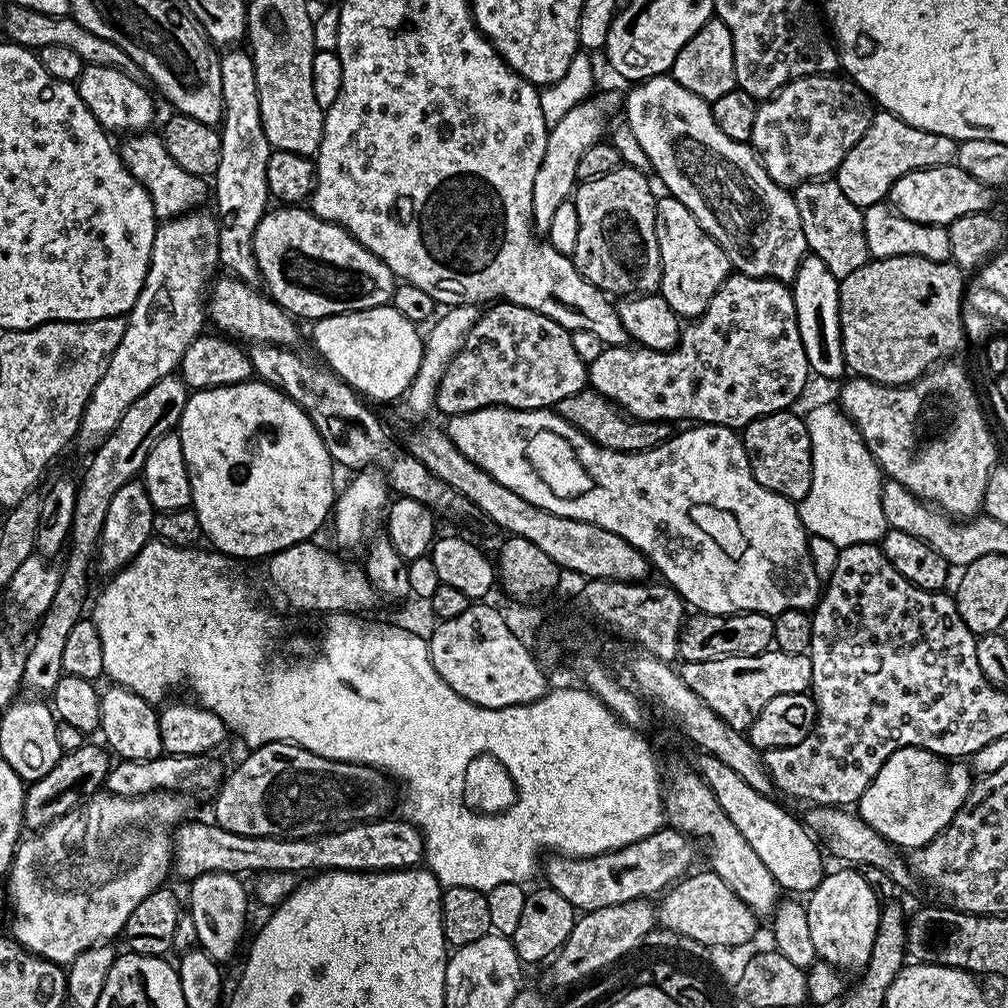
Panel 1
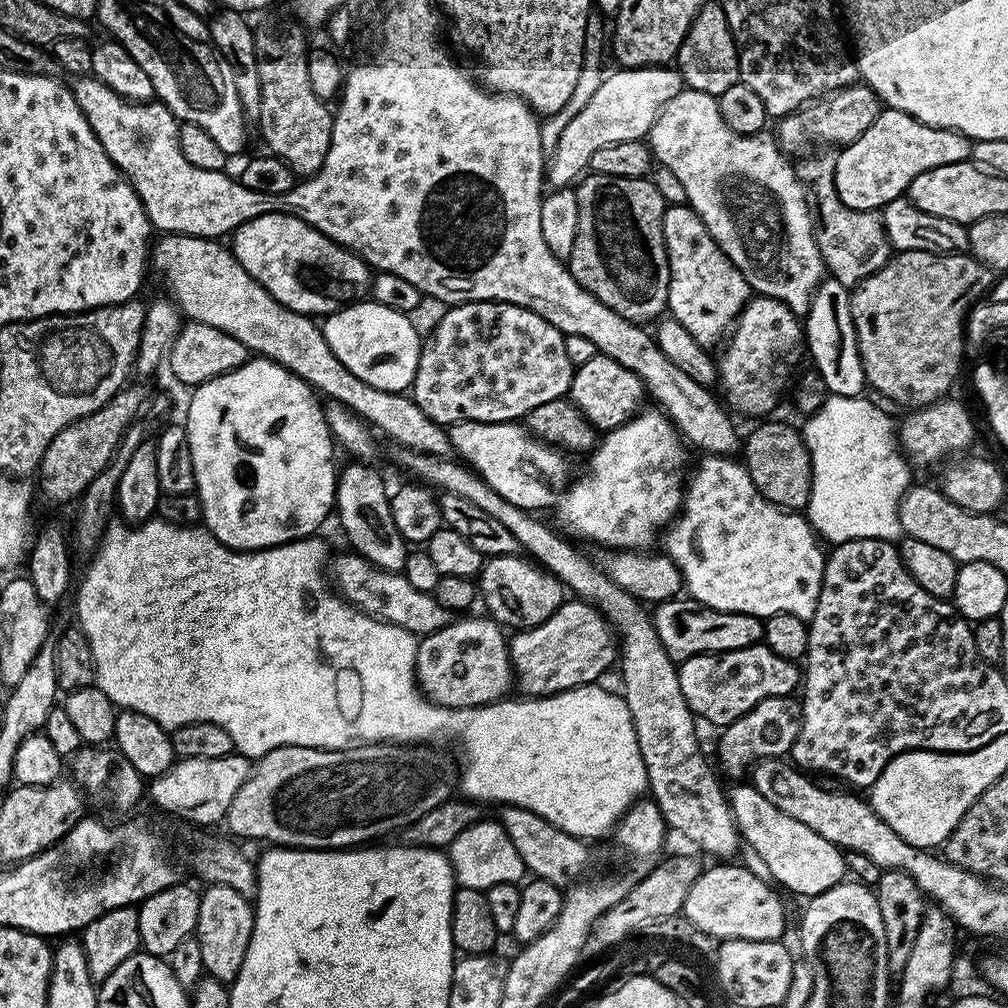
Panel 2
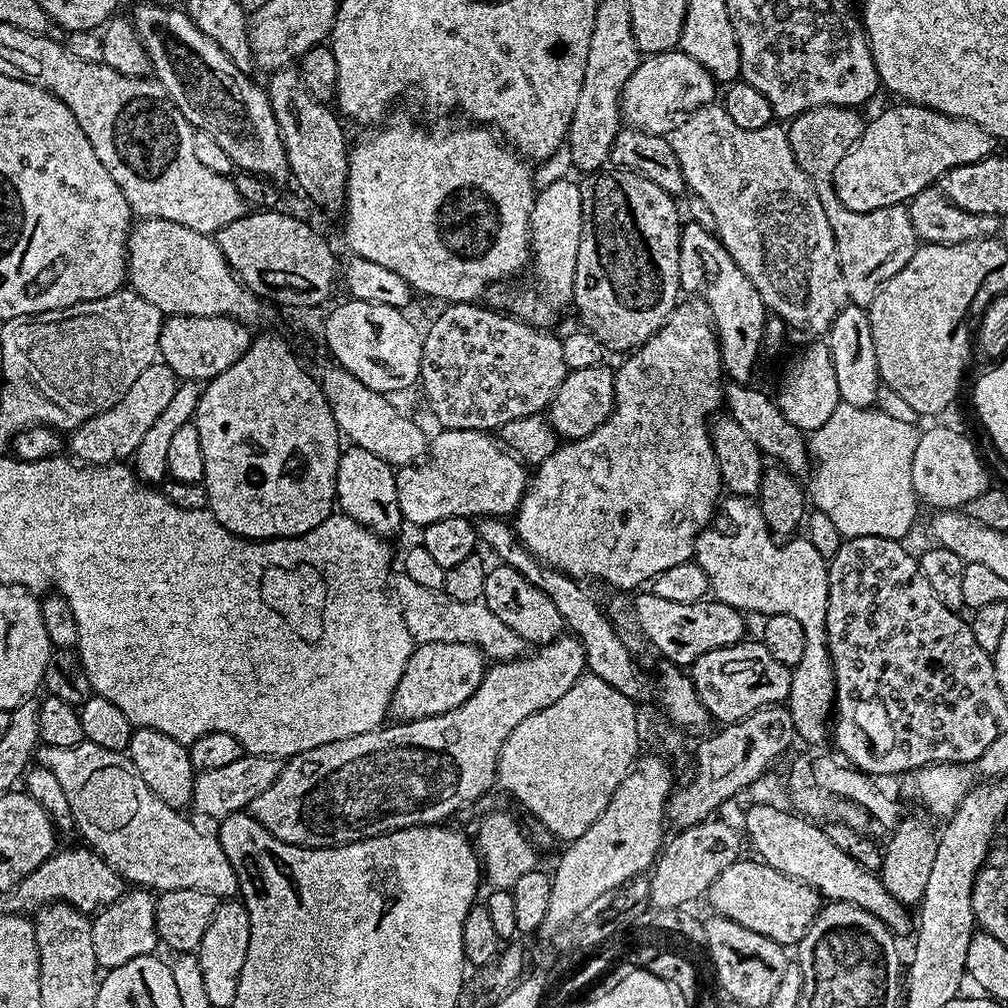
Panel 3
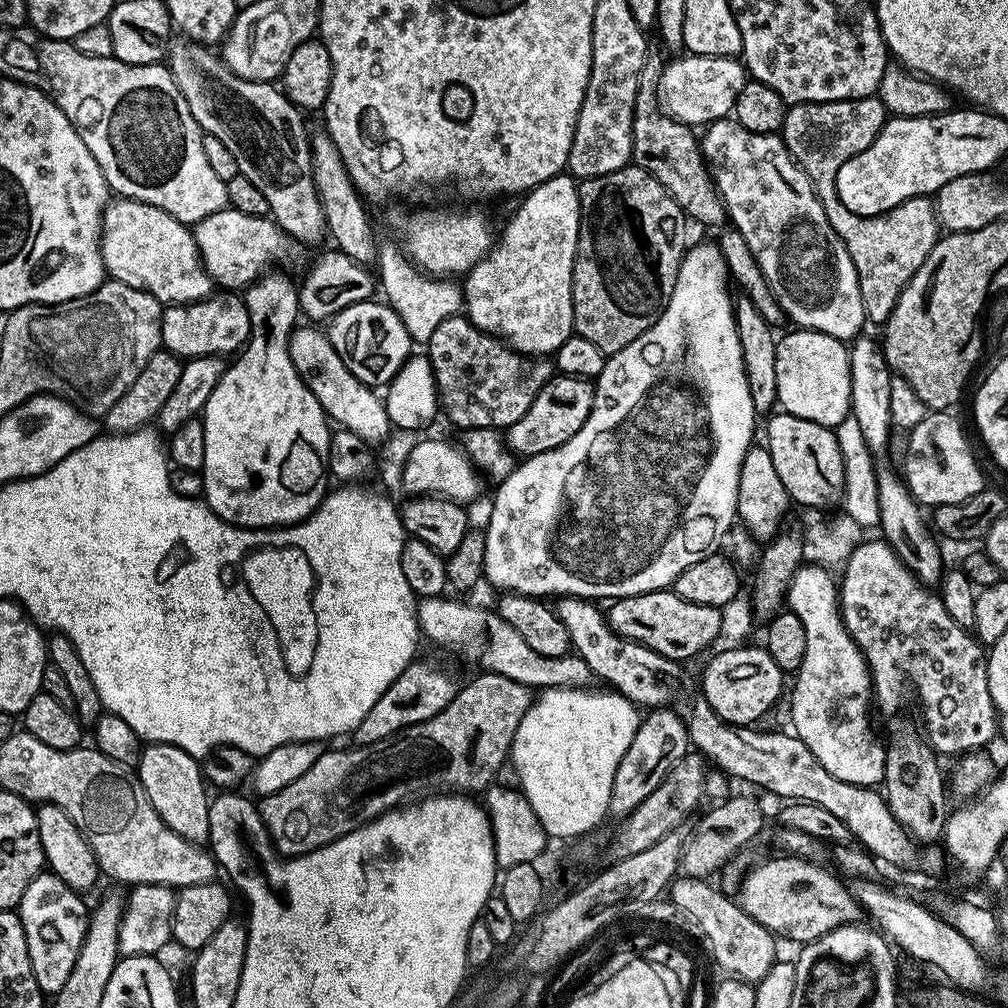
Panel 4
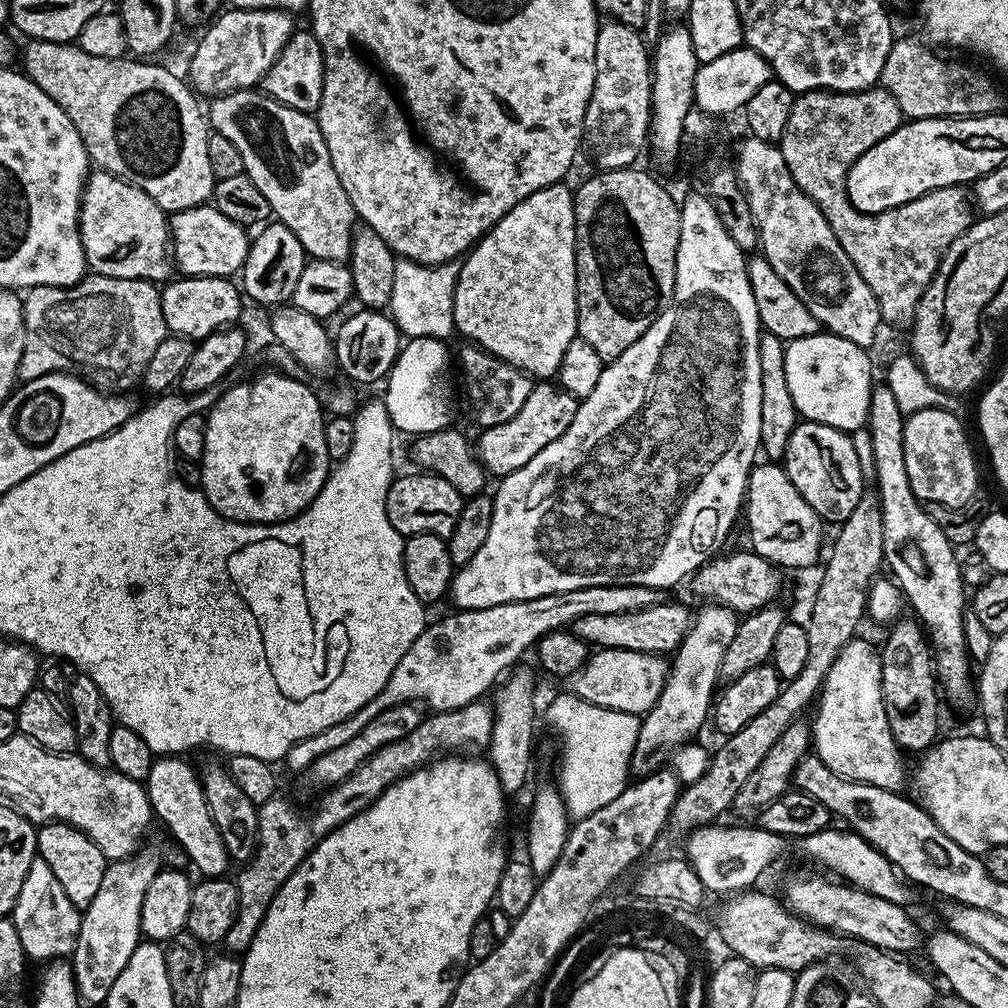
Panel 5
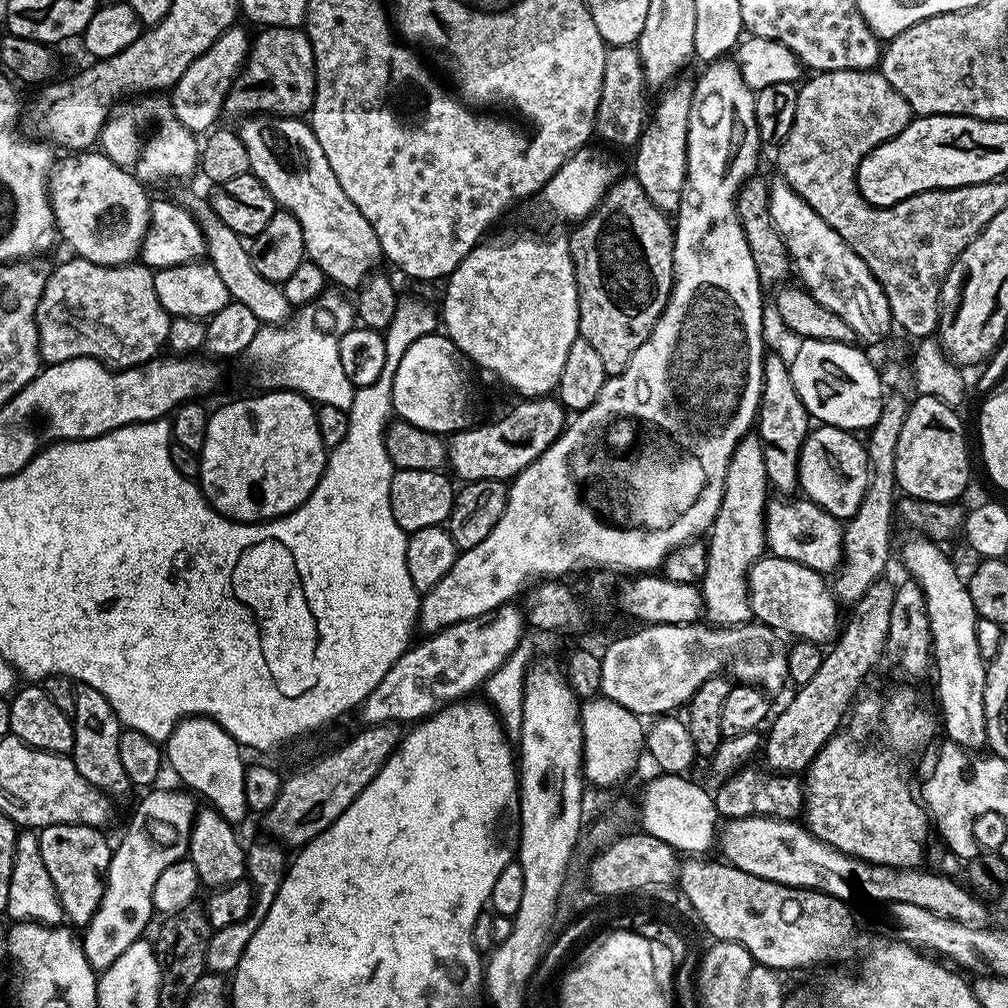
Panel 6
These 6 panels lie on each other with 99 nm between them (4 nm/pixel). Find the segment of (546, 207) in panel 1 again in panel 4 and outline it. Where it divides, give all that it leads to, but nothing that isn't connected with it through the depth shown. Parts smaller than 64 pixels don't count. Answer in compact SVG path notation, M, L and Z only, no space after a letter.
M684 54L681 60L665 63L664 73L658 77L661 109L678 122L689 126L707 126L714 120L725 119L735 109L736 99L746 83L746 69L739 59L730 56L694 56Z

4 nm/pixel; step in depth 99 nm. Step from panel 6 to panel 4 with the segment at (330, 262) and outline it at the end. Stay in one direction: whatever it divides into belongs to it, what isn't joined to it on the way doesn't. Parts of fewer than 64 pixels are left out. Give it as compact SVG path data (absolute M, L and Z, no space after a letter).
M183 42L173 43L166 53L166 64L171 69L174 82L181 90L182 96L190 106L190 114L194 114L194 122L198 122L201 133L220 139L234 154L238 161L241 176L250 178L268 203L271 219L293 241L301 240L304 244L312 244L326 232L323 207L320 204L318 190L312 177L312 141L310 129L304 125L301 109L297 108L275 83L248 81L232 73L221 57L211 47L203 44Z

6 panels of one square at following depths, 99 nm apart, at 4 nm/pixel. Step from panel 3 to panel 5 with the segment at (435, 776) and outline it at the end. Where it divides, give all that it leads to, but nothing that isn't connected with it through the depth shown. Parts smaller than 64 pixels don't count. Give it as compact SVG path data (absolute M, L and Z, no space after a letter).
M483 699L475 700L473 704L467 704L465 708L459 708L458 710L425 715L419 726L410 730L410 734L406 734L406 738L398 738L398 742L390 742L386 746L382 746L382 750L378 750L362 766L358 766L358 770L354 770L354 774L350 774L350 778L338 782L332 788L321 791L319 793L320 801L309 812L303 812L302 809L295 808L290 801L283 800L283 795L280 794L259 805L258 811L255 813L255 816L257 815L256 840L254 836L256 853L252 856L252 864L256 868L272 868L272 880L243 881L241 879L239 881L240 905L238 906L238 918L234 918L234 926L230 926L230 930L226 930L226 938L222 942L223 951L228 954L243 954L248 951L250 942L254 942L254 934L258 934L258 926L262 926L262 918L266 918L266 910L270 906L270 902L276 897L276 890L284 885L286 878L290 878L290 874L294 874L294 870L311 854L319 840L329 836L335 828L342 827L345 822L357 816L362 810L369 808L391 784L398 782L403 776L413 772L415 768L424 767L425 764L437 759L449 750L460 750L456 748L487 749L491 742L491 730L494 722L493 705Z

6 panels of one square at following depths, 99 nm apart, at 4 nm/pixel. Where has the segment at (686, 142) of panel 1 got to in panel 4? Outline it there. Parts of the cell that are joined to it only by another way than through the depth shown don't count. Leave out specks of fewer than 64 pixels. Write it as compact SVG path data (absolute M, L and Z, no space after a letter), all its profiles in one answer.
M732 118L712 121L711 124L707 125L705 132L708 133L702 136L702 151L708 171L712 174L712 183L716 185L716 191L724 199L724 208L728 211L728 220L731 227L740 231L742 238L746 240L746 245L750 248L750 254L757 260L765 282L768 283L774 298L780 304L783 315L788 320L789 318L792 319L794 322L792 324L797 329L818 331L822 334L832 335L843 342L851 342L857 339L865 331L866 317L864 315L864 307L862 306L862 290L858 286L858 274L854 270L854 262L850 258L850 254L846 250L842 238L838 238L838 234L834 234L834 230L822 210L820 199L816 197L816 192L812 188L812 183L806 178L804 171L796 165L792 155L788 153L788 148L784 144L783 139L776 134L770 136L766 134L754 134L750 130L743 128L741 124L736 123L735 119Z

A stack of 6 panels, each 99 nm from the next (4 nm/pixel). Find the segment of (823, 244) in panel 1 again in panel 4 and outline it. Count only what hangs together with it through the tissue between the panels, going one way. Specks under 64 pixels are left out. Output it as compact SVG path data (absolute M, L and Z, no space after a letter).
M873 94L863 96L857 100L831 100L821 104L793 104L785 111L784 126L782 129L782 139L788 148L788 153L792 155L796 165L806 174L806 178L812 183L812 188L816 192L816 197L820 199L822 210L838 238L846 246L850 258L854 262L854 270L858 274L858 286L862 290L862 306L864 315L869 325L876 324L882 326L890 318L906 282L914 278L918 266L926 262L930 250L934 250L936 241L942 235L940 220L936 217L935 203L927 196L915 196L906 202L902 202L896 208L890 209L877 216L859 216L846 206L842 206L842 198L838 198L836 189L836 179L841 164L845 164L850 158L862 154L874 138L882 130L884 121L889 119L890 113L884 107L879 95Z

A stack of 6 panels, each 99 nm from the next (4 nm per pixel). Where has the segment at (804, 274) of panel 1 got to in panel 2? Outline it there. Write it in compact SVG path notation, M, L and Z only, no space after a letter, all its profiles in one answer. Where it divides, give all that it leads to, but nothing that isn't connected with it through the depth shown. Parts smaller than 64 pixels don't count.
M831 278L821 280L803 325L806 352L825 389L833 396L863 396L866 392L864 367L858 350L858 338L852 317L852 294L842 282Z

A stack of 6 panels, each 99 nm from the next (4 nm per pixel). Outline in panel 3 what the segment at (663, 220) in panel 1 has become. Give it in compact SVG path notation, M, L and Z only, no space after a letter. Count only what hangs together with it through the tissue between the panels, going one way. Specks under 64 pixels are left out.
M693 222L685 223L680 229L678 270L681 289L685 293L704 296L703 307L710 317L716 343L720 345L720 362L727 379L747 385L760 360L760 344L762 348L765 343L766 305L754 282L742 274L732 255L721 244L719 236Z

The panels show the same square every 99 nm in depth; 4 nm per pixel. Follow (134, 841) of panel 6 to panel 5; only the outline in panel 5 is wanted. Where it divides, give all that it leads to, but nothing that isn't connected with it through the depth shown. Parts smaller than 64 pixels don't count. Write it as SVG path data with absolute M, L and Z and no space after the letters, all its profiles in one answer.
M146 848L126 860L111 861L102 874L102 883L98 886L98 894L94 894L94 902L83 909L76 949L71 954L70 963L76 989L85 1005L103 1005L107 1001L110 986L118 982L118 974L122 974L130 962L130 954L134 954L142 942L140 919L143 898L150 882L162 869L159 854L152 848Z

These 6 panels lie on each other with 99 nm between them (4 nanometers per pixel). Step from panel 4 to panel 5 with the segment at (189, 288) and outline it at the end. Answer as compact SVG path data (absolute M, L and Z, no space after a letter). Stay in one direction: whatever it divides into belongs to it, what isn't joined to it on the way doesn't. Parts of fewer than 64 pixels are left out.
M89 171L88 179L84 181L84 193L80 199L80 237L84 263L97 276L164 282L173 275L174 260L170 255L169 217L160 209L158 202L150 198L150 194L138 190L138 186L118 176L111 176L106 171Z

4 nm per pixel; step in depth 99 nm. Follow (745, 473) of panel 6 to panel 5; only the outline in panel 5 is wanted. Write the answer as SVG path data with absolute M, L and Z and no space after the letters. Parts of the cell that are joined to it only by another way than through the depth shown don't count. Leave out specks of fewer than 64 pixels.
M708 602L703 607L697 616L695 613L684 641L671 657L668 680L658 702L654 702L652 709L645 712L640 721L630 769L633 777L649 776L655 772L673 751L698 737L700 727L707 720L709 723L714 693L718 688L719 666L726 648L734 642L738 616L725 604Z

